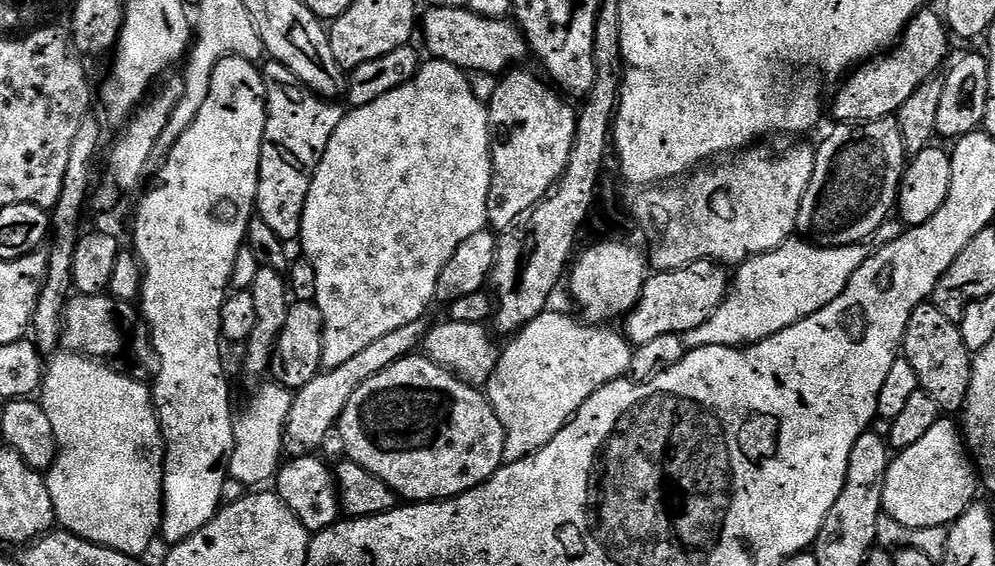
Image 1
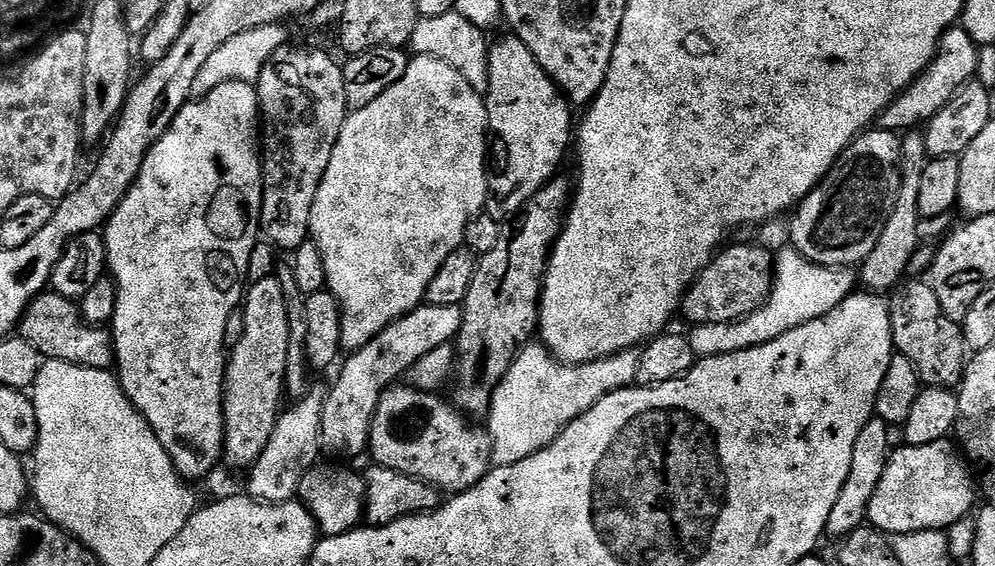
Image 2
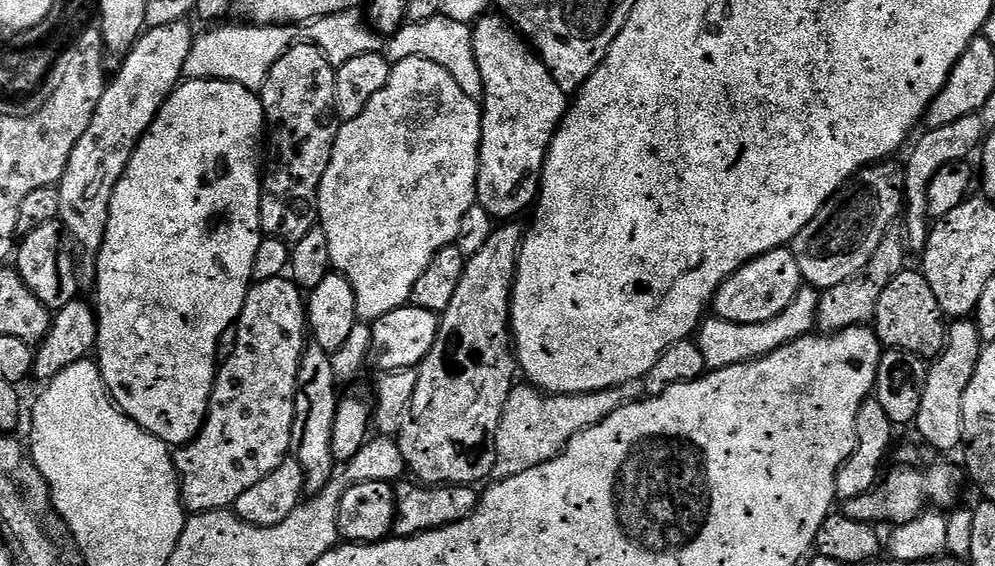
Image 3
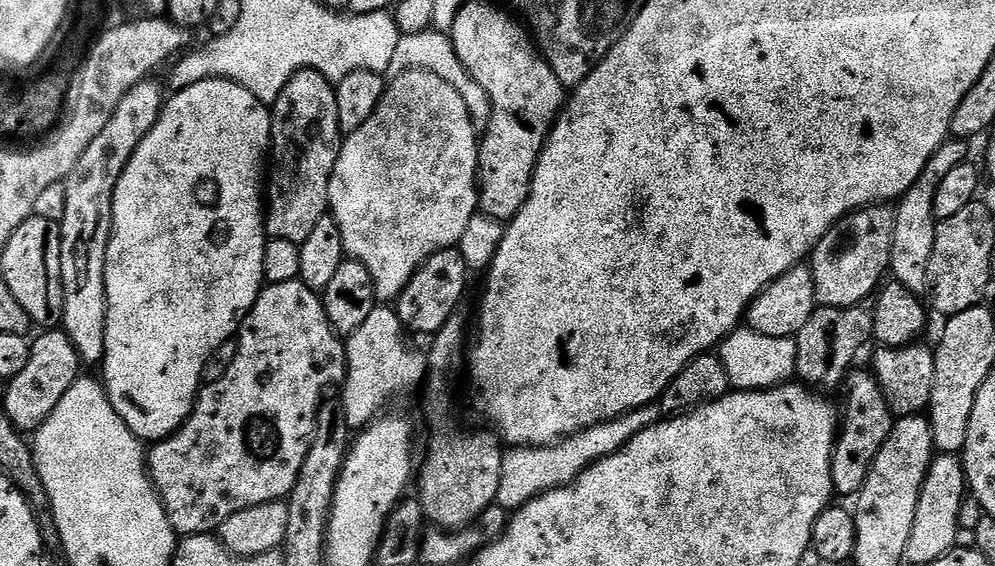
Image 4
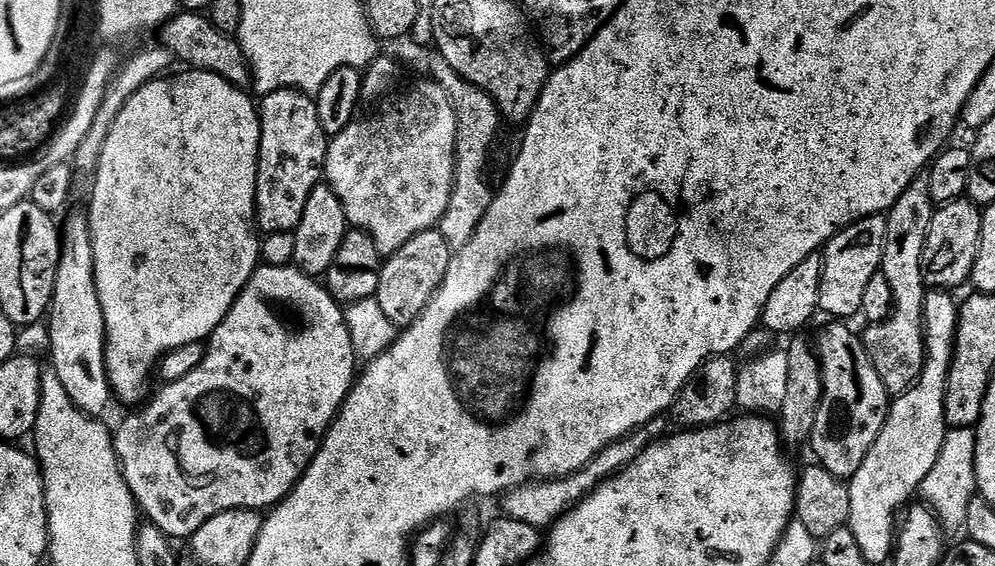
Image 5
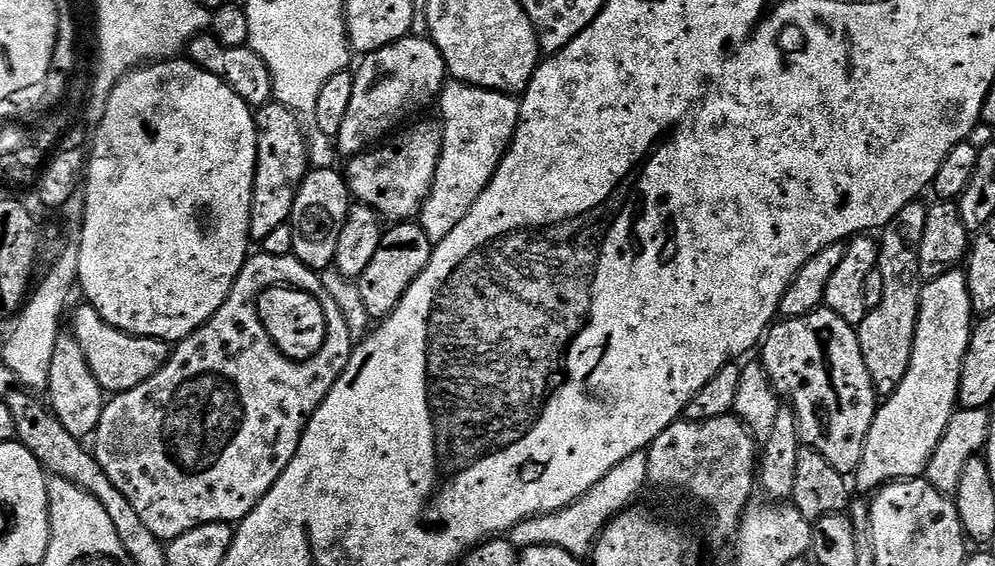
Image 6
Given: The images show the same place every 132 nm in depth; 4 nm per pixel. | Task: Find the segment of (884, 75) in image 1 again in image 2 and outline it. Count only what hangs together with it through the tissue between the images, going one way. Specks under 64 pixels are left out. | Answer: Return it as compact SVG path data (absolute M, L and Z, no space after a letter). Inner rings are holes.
M963 26L947 28L942 34L932 63L909 88L905 88L888 103L878 117L879 127L899 133L901 130L927 125L934 118L934 114L938 114L938 110L942 110L942 106L946 106L946 102L954 98L957 90L977 75L978 66L978 46L970 38L970 34L966 34Z

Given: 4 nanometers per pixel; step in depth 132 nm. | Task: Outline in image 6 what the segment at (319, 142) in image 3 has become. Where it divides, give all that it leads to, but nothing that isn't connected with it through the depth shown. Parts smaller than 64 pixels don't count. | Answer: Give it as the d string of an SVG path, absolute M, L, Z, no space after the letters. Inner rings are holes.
M273 102L259 109L255 117L258 154L250 210L250 237L253 241L262 242L266 234L270 234L270 230L278 230L278 226L291 221L294 198L310 171L310 165L306 128L305 125L300 125L302 120L297 113Z

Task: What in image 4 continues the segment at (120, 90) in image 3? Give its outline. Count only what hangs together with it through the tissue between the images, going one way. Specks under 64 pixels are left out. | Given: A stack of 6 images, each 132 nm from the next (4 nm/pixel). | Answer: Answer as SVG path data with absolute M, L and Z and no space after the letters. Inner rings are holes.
M133 86L124 92L123 96L119 99L114 108L114 118L116 114L116 121L113 122L112 128L105 126L100 129L96 136L93 137L90 143L85 145L81 150L81 154L76 159L76 164L73 165L68 171L68 175L63 177L62 183L64 185L64 209L60 215L58 221L58 247L60 249L60 281L62 282L62 310L58 317L59 323L62 325L62 330L70 338L70 342L76 347L76 353L80 355L81 361L85 365L96 364L99 365L104 358L104 326L106 322L106 288L104 286L104 258L106 256L106 250L108 249L108 233L112 231L112 195L116 189L116 176L114 170L119 169L123 165L126 157L130 152L130 145L141 134L148 131L151 128L154 121L156 121L157 115L162 107L162 95L156 88L142 88L144 86Z

